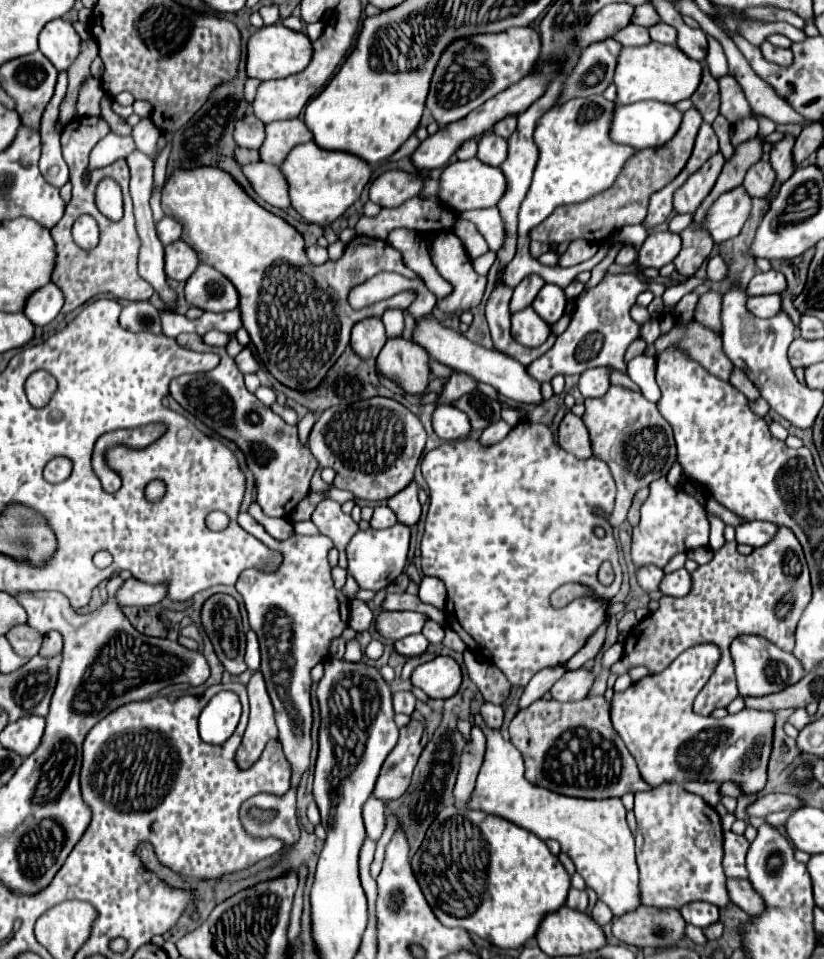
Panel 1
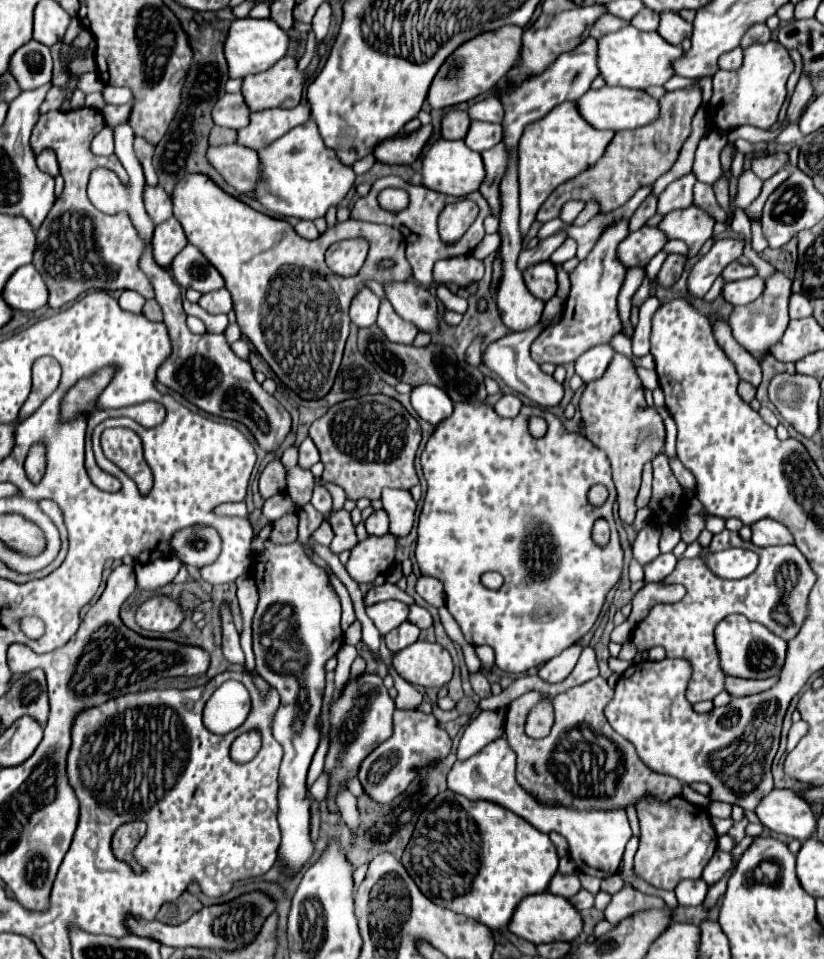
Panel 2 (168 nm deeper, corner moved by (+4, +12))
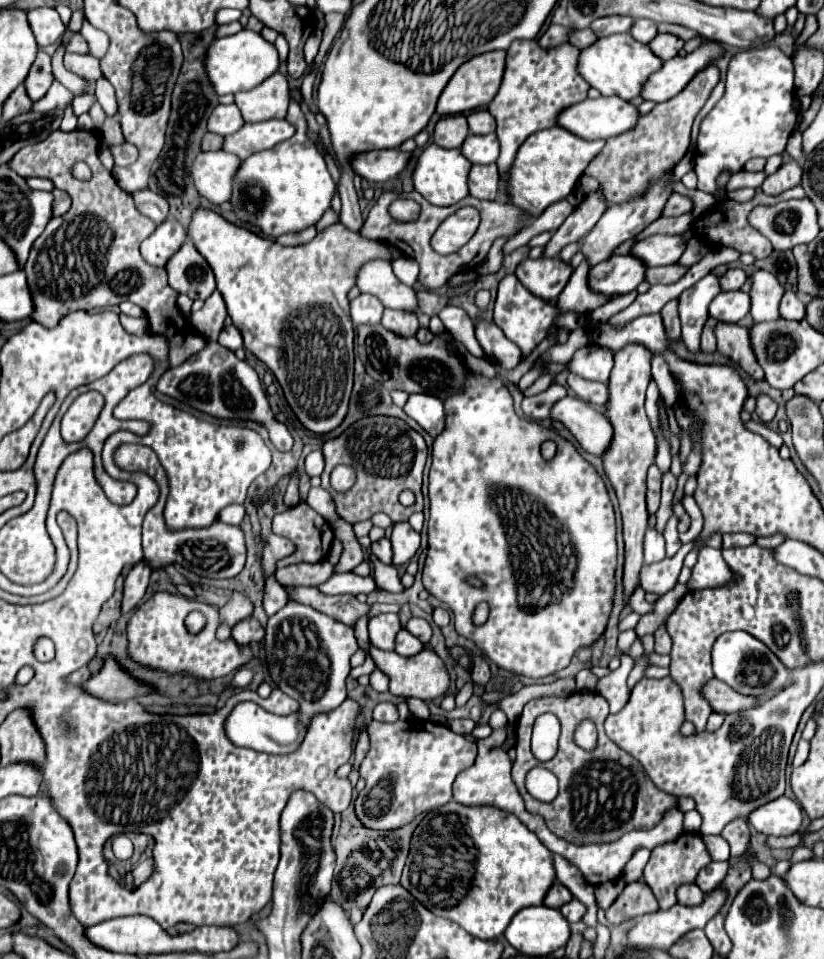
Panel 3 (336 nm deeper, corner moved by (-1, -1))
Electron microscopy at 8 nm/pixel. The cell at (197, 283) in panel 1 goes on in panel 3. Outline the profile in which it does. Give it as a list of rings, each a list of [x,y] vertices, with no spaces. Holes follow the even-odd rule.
[[[189,238],[169,258],[165,270],[169,276],[169,286],[173,286],[179,294],[187,294],[191,300],[207,300],[215,290],[213,270]]]

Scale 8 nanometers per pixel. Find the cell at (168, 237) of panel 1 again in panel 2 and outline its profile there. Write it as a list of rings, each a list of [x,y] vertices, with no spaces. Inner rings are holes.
[[[146,185],[144,207],[156,225],[164,223],[172,217],[172,199],[162,187],[148,187]]]

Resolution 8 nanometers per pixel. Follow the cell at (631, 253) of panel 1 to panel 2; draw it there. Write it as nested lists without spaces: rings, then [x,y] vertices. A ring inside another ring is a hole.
[[[648,195],[648,197],[642,201],[642,205],[636,209],[636,213],[632,215],[632,219],[630,219],[630,225],[628,225],[630,233],[634,233],[634,231],[638,231],[640,227],[644,227],[644,223],[646,223],[654,213],[656,213],[656,197],[654,197],[654,195]]]

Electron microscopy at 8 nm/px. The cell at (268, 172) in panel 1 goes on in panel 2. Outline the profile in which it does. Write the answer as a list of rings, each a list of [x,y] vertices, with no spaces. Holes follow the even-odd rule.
[[[222,145],[208,149],[208,161],[220,171],[220,175],[240,193],[250,193],[260,181],[258,153],[246,147]]]

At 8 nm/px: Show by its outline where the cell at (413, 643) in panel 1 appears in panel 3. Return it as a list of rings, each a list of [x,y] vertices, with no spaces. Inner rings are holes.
[[[405,628],[397,634],[397,638],[395,638],[395,652],[399,654],[399,656],[413,656],[413,654],[417,654],[417,652],[421,652],[423,650],[423,644],[421,644],[421,640],[417,640],[413,634],[409,634]]]

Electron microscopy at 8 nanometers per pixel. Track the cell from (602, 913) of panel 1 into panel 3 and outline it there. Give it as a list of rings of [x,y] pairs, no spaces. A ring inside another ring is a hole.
[[[573,898],[569,904],[563,904],[559,912],[567,918],[567,922],[579,922],[585,914],[585,906],[577,898]]]

